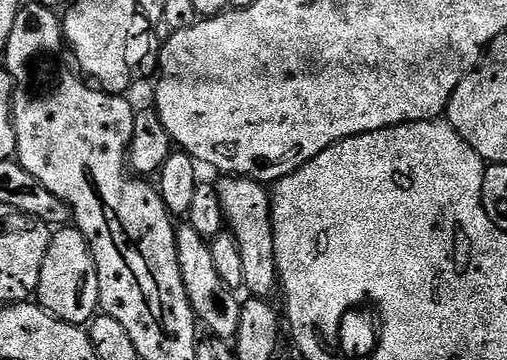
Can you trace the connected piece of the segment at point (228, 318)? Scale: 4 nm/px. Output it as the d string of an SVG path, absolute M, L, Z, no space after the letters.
M183 224L176 229L175 239L179 249L179 263L181 276L185 284L186 294L198 321L203 323L215 334L214 337L222 341L232 341L240 327L240 308L242 301L237 300L238 295L228 288L225 280L221 280L217 272L217 264L213 264L213 252L208 239L202 238L189 225Z

